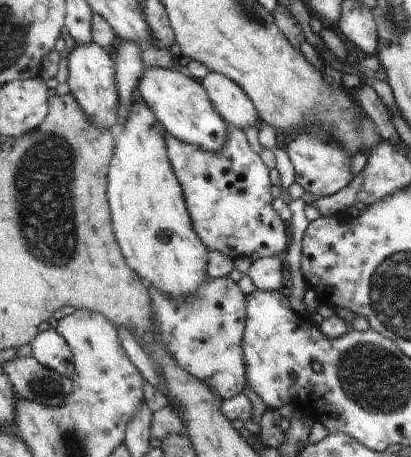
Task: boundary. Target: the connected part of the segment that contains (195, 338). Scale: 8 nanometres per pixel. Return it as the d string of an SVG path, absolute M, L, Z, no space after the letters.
M231 278L207 280L199 287L195 295L196 300L189 305L184 301L181 305L172 299L165 298L155 287L148 289L154 312L154 325L158 330L160 341L166 346L181 368L184 368L193 377L198 378L207 385L221 400L230 399L238 394L245 393L244 356L242 355L241 343L246 323L246 295L244 295L237 283Z

